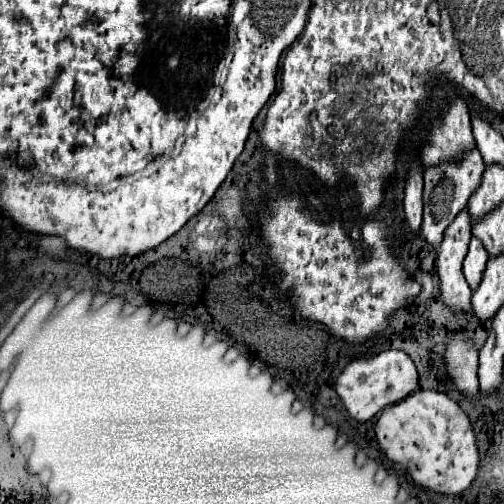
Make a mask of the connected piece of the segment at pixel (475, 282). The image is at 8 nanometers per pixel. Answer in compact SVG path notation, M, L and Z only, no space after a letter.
M471 237L469 253L463 261L463 275L465 275L471 289L479 287L479 283L483 279L483 271L487 267L487 259L489 259L489 255L485 253L485 247L481 247L481 241Z

